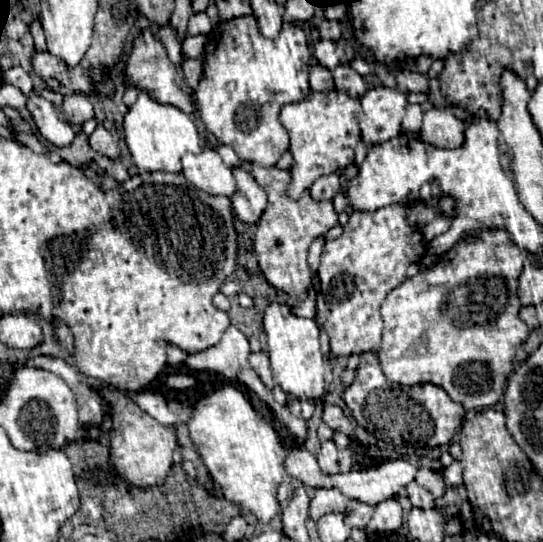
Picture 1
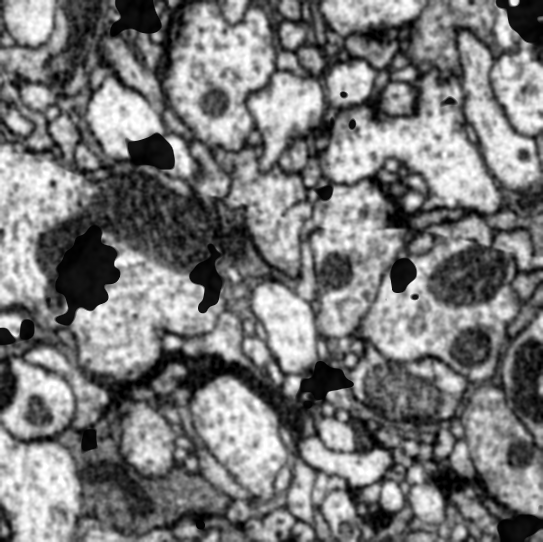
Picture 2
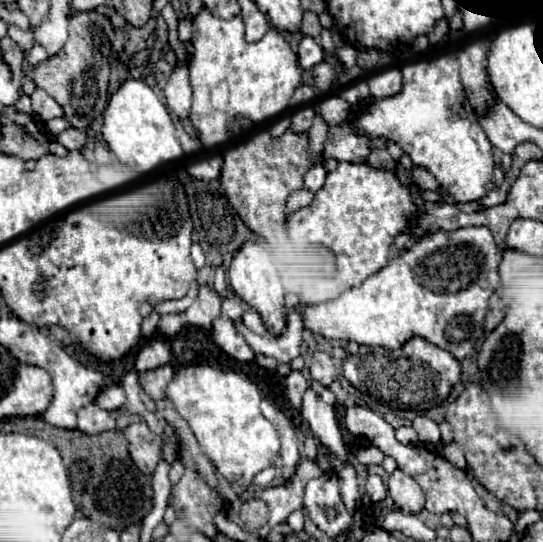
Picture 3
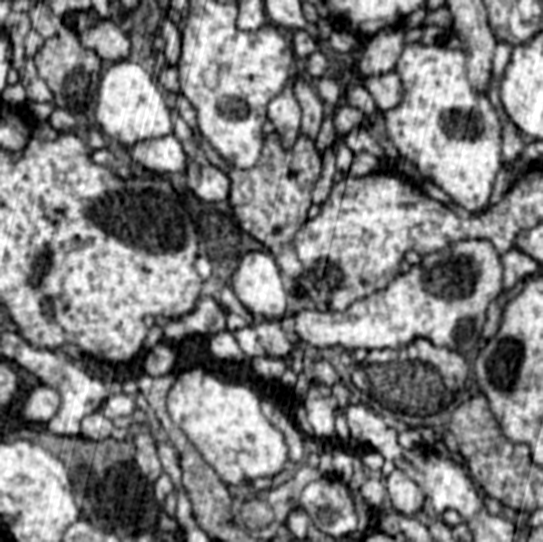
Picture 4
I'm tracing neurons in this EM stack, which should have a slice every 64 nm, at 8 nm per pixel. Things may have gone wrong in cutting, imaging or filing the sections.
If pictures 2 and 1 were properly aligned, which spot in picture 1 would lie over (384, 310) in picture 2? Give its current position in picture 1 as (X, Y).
(389, 330)

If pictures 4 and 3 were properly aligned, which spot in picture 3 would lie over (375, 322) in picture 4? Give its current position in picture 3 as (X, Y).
(371, 313)

